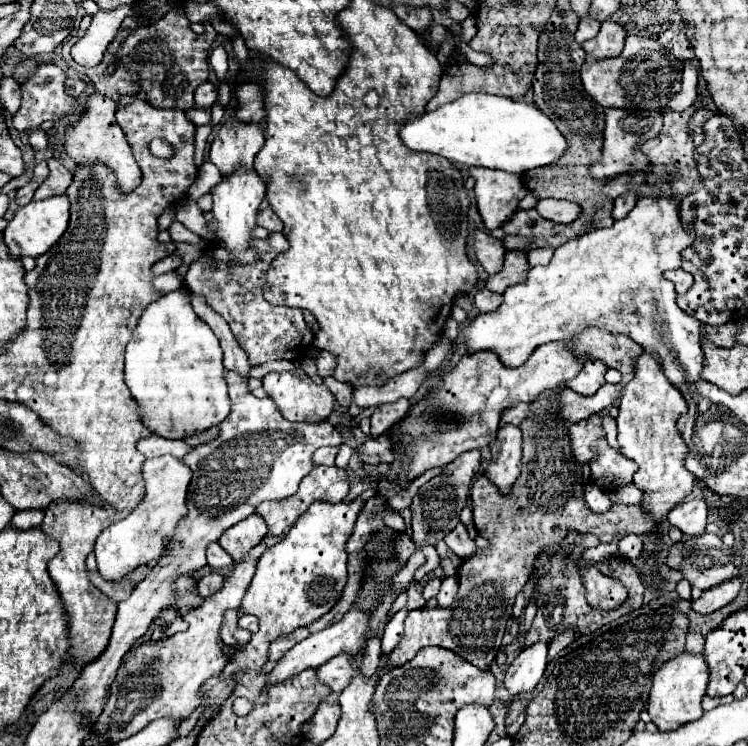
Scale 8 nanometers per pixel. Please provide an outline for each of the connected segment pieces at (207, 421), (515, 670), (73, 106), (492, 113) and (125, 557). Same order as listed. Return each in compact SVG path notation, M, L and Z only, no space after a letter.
M167 294L143 310L125 350L125 382L141 404L145 426L163 438L207 430L229 414L219 338L193 312L189 296Z
M537 642L535 646L523 648L523 652L513 660L505 674L505 686L509 694L515 696L537 686L547 666L547 648L547 642Z
M39 62L37 70L25 84L21 84L21 106L13 114L15 130L33 130L45 120L79 120L83 114L83 106L79 106L77 98L65 92L65 70L53 62Z
M483 92L463 94L433 112L411 116L401 126L399 136L411 150L439 154L461 166L487 166L513 174L555 164L563 150L567 150L563 134L539 108Z
M173 456L149 458L143 464L141 476L145 482L145 494L141 502L129 512L129 516L105 528L97 538L97 568L105 580L121 580L129 570L159 558L167 542L171 542L177 522L187 514L185 496L191 480L191 470L183 460Z

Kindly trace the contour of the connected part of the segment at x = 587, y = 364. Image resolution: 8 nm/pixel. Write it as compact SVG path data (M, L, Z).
M585 360L581 366L581 372L571 382L567 382L567 386L581 396L591 396L605 384L605 378L603 378L605 370L607 366L603 362Z

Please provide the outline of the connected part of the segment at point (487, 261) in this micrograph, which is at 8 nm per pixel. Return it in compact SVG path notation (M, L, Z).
M477 230L477 232L475 232L473 250L475 250L475 258L479 260L479 264L481 264L489 274L495 274L495 272L501 270L501 266L503 266L503 256L505 256L505 248L501 246L501 240L489 236L487 232Z

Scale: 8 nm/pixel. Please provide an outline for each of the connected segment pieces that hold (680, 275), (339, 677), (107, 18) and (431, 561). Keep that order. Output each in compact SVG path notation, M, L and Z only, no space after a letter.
M679 268L679 270L667 270L665 278L675 284L677 294L685 294L685 292L691 288L691 284L693 284L693 276L687 274L687 272L681 270L681 268Z
M339 654L339 656L331 658L323 666L315 668L315 672L317 672L317 678L323 684L327 684L335 694L339 694L351 682L351 676L353 676L347 654Z
M119 6L111 12L99 10L93 16L93 22L91 22L89 30L85 32L85 36L73 44L73 48L71 48L73 60L81 66L99 64L107 50L107 44L113 40L117 28L131 14L133 14L133 6Z
M423 546L419 549L424 553L426 563L415 573L415 578L418 582L420 582L427 573L433 571L440 565L440 557L434 546Z

